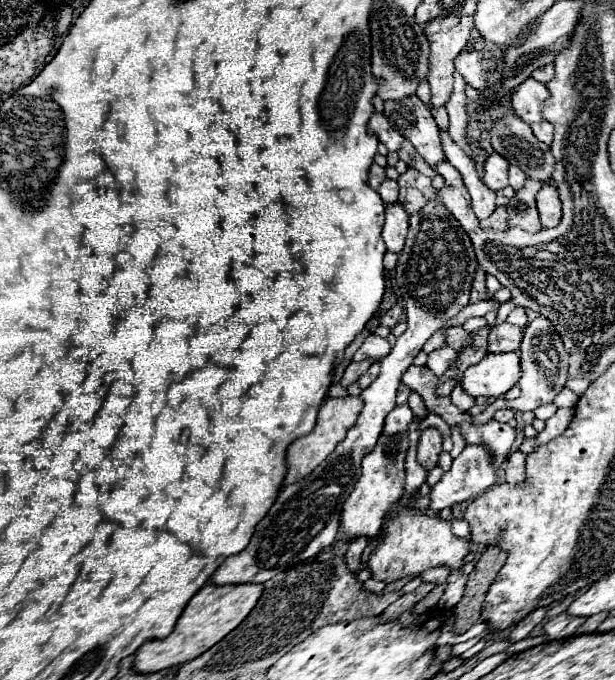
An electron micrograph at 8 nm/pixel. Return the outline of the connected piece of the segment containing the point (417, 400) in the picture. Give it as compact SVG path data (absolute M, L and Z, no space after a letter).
M414 391L410 394L408 398L408 405L412 409L413 413L415 415L418 415L422 419L425 418L428 414L428 410L425 407L423 399L418 393Z

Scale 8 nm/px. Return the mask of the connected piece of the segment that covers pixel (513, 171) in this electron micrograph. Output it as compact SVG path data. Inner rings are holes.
M510 166L510 186L514 190L520 190L524 186L524 182L526 182L526 174L518 166Z

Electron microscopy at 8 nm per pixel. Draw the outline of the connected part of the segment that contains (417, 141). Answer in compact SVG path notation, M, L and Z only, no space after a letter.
M418 96L400 102L384 102L384 116L390 126L412 142L416 152L434 168L446 160L440 140L440 128L426 104Z

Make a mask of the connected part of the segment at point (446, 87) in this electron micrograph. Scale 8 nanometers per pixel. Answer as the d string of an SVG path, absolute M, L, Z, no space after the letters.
M451 14L450 16L438 16L436 20L428 22L424 26L424 34L428 36L428 42L430 42L430 76L428 76L428 84L432 88L432 100L430 104L434 108L440 108L444 106L450 96L452 96L452 86L454 86L454 80L452 80L452 72L454 72L454 58L462 52L462 48L466 46L466 40L470 38L474 30L474 22L472 22L472 16L462 16L457 14Z

